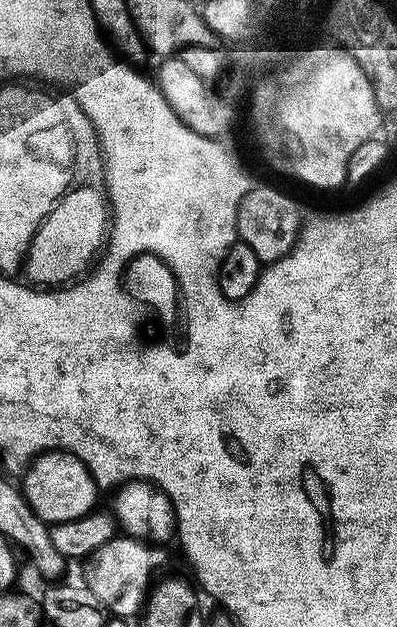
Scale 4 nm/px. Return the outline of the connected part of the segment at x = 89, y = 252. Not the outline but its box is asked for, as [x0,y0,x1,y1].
[21,190,109,289]

